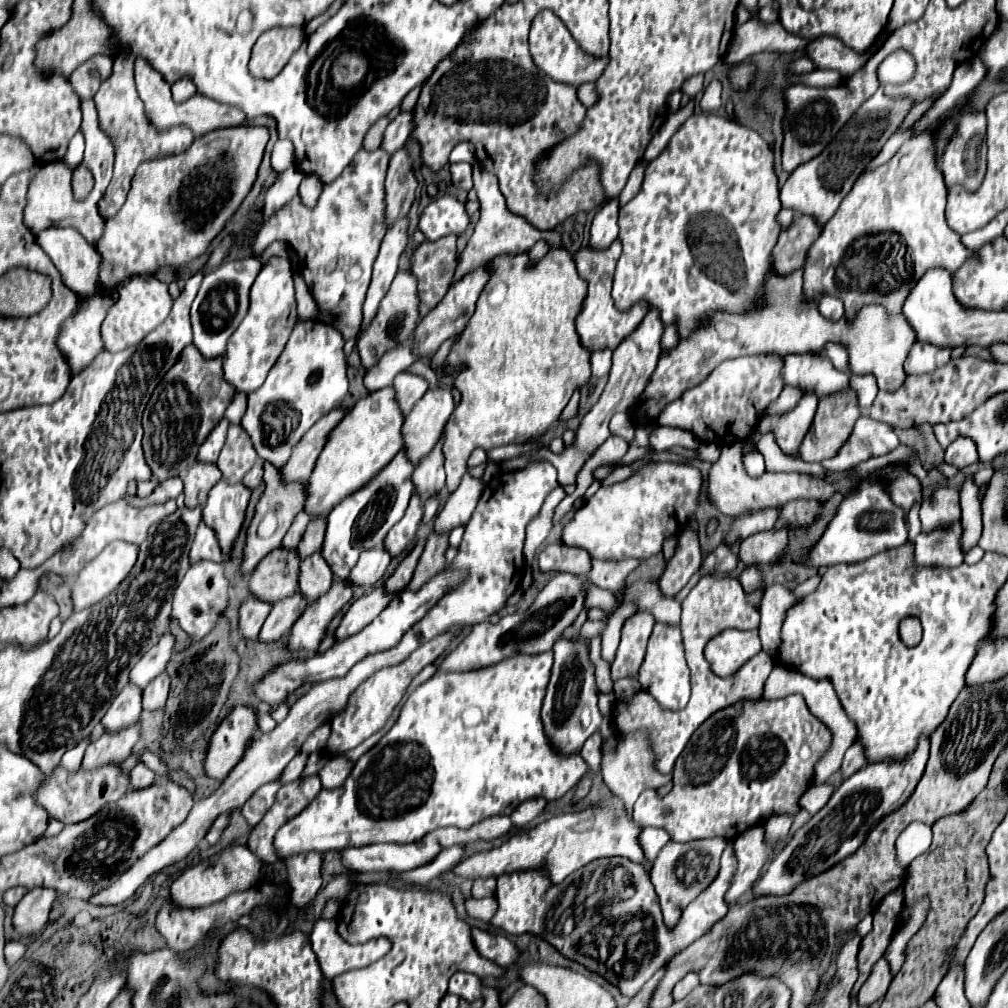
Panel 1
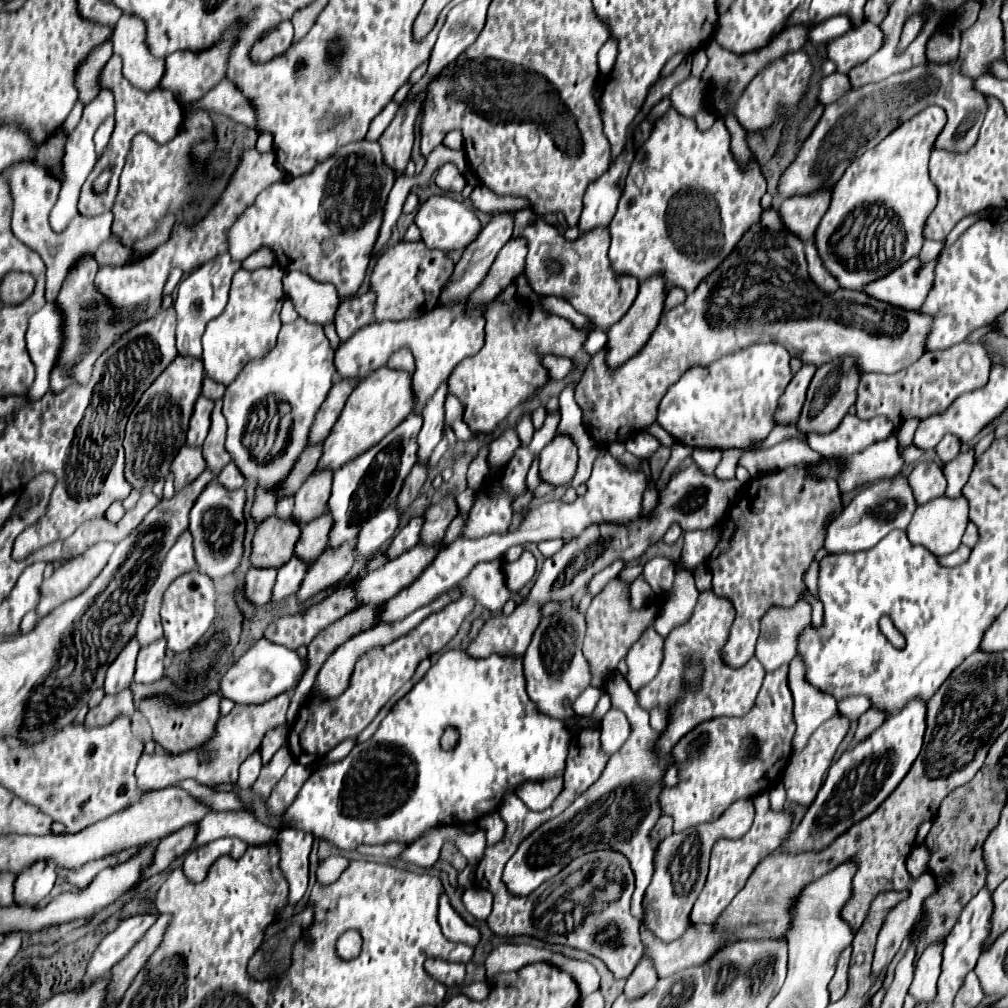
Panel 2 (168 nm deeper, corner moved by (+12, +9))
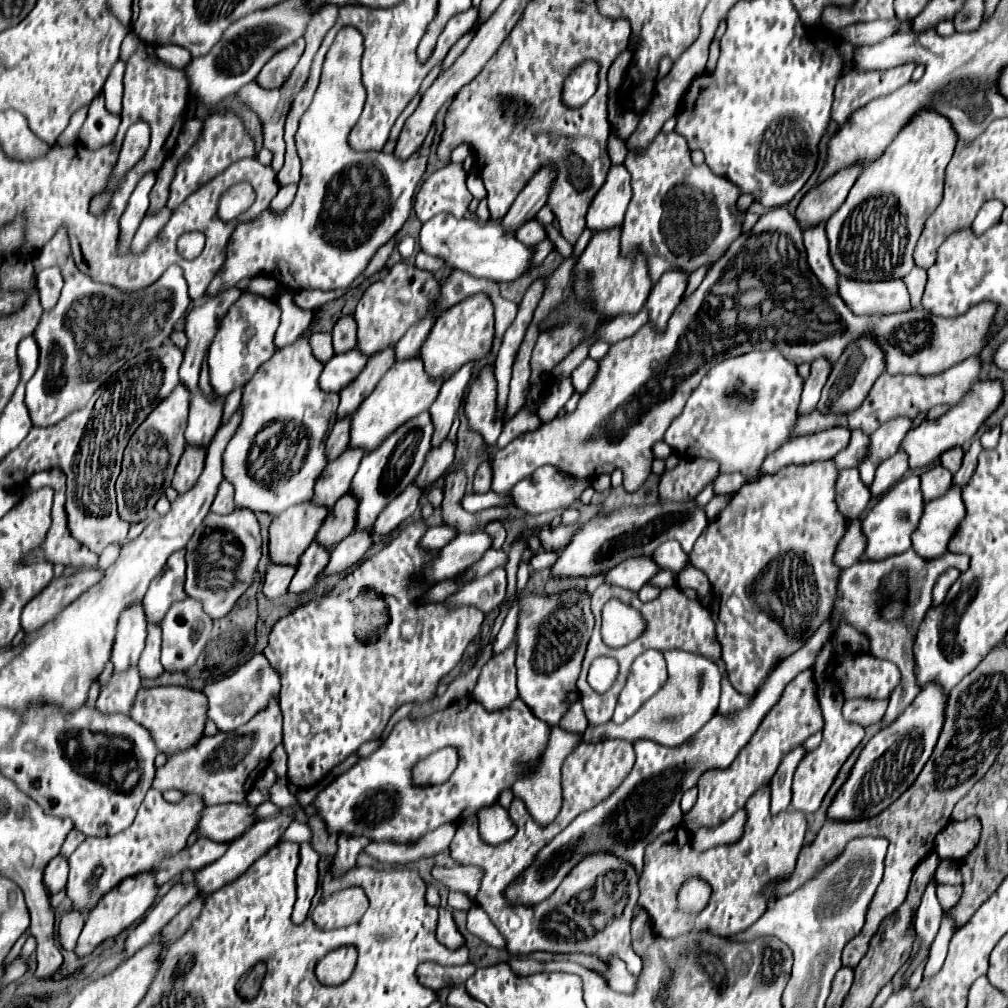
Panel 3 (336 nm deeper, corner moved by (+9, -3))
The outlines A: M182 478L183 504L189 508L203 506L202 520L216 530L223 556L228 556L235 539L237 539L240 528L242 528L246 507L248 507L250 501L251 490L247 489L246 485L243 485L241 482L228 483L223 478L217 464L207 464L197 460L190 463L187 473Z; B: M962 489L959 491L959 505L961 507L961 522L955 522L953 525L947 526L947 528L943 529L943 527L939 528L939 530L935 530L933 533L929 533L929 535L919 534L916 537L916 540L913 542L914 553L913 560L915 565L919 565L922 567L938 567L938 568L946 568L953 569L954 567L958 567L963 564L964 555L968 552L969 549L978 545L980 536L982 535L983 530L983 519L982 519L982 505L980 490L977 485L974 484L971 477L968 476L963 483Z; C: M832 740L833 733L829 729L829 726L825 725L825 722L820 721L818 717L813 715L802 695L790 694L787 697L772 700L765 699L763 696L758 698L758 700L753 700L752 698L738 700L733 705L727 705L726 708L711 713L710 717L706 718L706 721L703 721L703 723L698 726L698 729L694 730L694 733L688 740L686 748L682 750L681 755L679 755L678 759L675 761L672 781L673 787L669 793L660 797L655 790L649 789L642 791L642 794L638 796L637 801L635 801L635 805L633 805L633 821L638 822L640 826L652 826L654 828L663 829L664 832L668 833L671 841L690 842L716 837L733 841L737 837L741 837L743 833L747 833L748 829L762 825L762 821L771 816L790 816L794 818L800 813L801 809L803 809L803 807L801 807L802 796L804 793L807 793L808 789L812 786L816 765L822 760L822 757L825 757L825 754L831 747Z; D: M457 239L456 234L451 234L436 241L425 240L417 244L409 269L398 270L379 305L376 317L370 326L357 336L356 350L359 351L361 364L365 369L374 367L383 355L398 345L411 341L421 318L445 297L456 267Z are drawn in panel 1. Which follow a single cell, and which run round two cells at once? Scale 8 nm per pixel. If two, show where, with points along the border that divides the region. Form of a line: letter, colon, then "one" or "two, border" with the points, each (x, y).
A: two, border (223, 478), (207, 493), (204, 506)
B: two, border (961, 522), (960, 548), (964, 554)
C: one
D: two, border (409, 269), (417, 281), (420, 318)

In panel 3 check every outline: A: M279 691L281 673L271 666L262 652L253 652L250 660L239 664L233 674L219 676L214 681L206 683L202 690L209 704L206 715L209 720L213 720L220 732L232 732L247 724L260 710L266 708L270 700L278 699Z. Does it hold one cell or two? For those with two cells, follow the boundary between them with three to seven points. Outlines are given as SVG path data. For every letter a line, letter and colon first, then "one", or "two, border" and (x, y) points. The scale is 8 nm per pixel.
A: one

